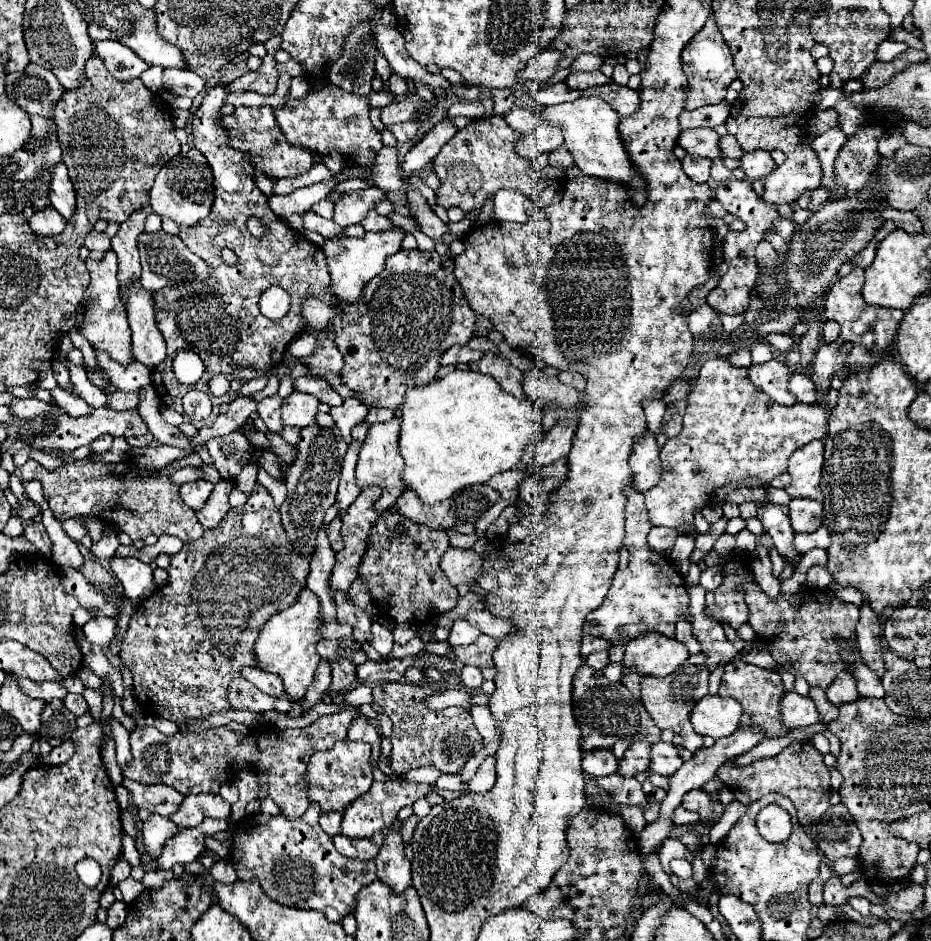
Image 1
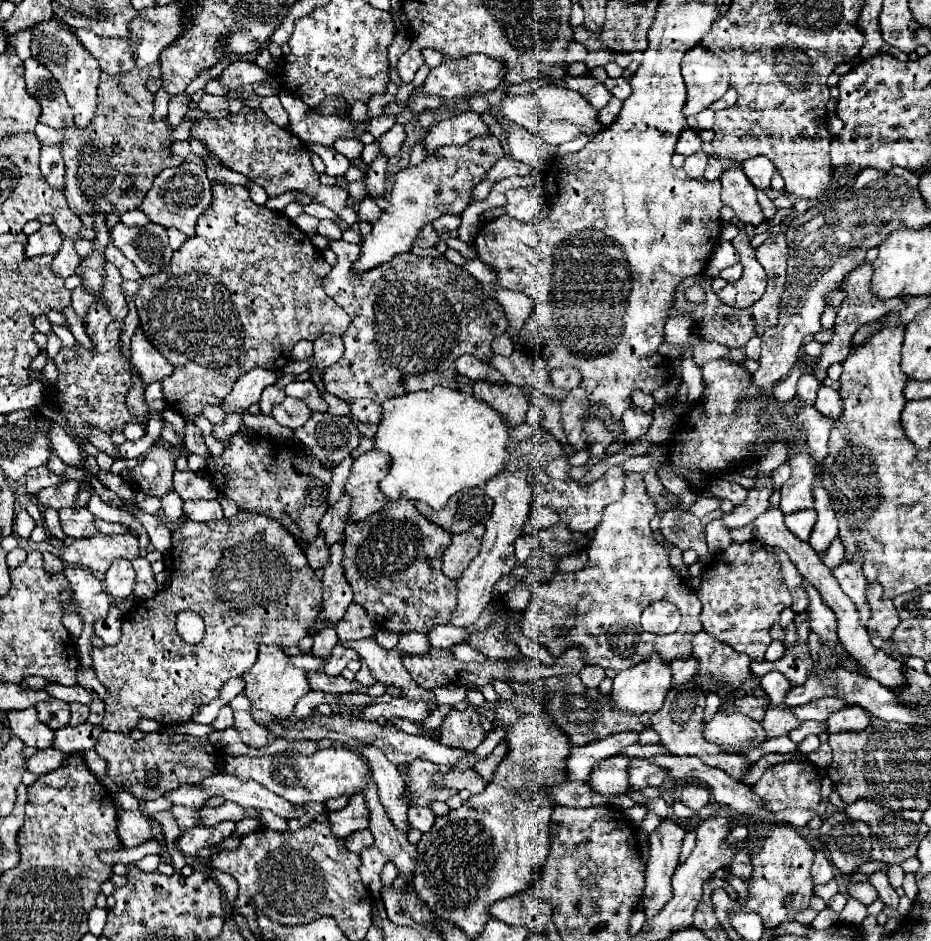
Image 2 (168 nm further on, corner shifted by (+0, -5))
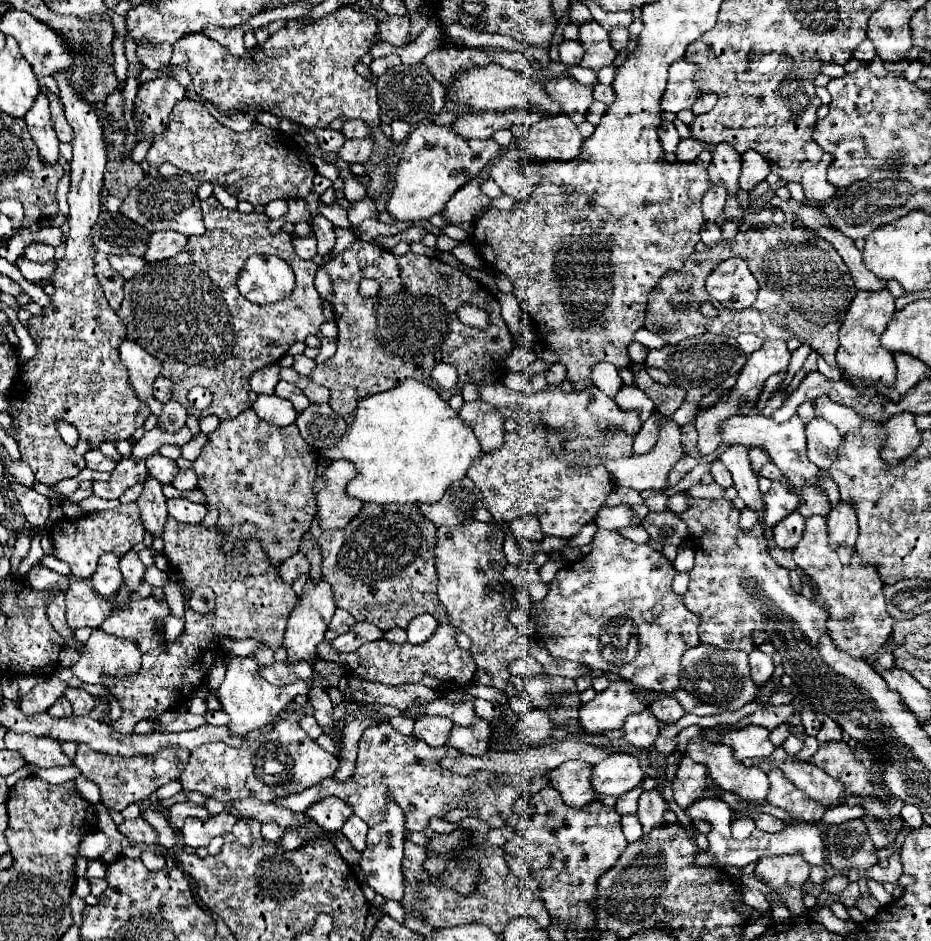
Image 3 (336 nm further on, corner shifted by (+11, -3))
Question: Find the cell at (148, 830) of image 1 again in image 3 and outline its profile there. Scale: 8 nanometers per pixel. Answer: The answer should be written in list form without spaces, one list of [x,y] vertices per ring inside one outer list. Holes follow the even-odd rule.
[[[177,802],[177,804],[173,804],[173,806],[169,808],[169,824],[171,824],[175,830],[179,830],[179,828],[183,826],[185,818],[189,818],[189,816],[193,816],[193,818],[207,818],[209,812],[207,812],[207,808],[195,806],[195,804],[191,804],[191,802]]]

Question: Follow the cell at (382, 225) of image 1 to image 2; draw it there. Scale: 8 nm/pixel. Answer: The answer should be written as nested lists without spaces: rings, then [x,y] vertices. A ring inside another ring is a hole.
[[[244,106],[238,114],[230,114],[226,118],[192,120],[190,136],[200,140],[210,152],[214,152],[226,168],[244,174],[252,182],[260,184],[266,190],[268,198],[280,196],[290,190],[300,190],[306,192],[314,202],[334,210],[350,226],[358,222],[358,214],[346,206],[348,190],[322,186],[318,180],[318,172],[312,166],[308,146],[290,130],[276,126],[264,112]]]

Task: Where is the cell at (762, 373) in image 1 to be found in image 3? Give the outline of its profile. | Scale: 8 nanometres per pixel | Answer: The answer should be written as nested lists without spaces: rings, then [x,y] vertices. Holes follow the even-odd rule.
[[[813,418],[805,428],[807,428],[807,458],[821,470],[827,470],[833,462],[837,448],[841,446],[841,434],[833,424],[821,418]]]

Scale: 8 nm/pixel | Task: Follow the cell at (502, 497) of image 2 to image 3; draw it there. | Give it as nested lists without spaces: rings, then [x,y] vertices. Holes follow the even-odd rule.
[[[445,622],[445,624],[439,624],[435,634],[421,646],[413,646],[409,642],[405,642],[403,646],[397,646],[387,640],[375,640],[375,642],[363,644],[353,654],[337,654],[331,648],[331,644],[327,640],[323,640],[317,646],[317,654],[323,660],[345,664],[349,674],[357,674],[371,682],[393,684],[393,686],[395,684],[423,684],[423,686],[443,694],[443,692],[451,692],[451,690],[471,684],[475,670],[477,670],[477,664],[471,660],[471,654],[457,646],[457,640],[455,640],[457,630],[459,630],[457,626],[453,626],[451,622]]]

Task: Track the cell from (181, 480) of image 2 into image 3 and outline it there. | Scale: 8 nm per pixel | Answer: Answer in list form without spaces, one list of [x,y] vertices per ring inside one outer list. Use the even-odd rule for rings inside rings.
[[[153,454],[147,458],[147,470],[153,478],[157,478],[161,484],[173,484],[173,476],[177,476],[179,466],[175,460],[169,460],[165,456]]]

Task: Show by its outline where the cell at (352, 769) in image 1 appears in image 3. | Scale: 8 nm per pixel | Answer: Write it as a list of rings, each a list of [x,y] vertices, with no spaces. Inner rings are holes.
[[[279,720],[275,724],[273,732],[269,732],[253,742],[247,742],[241,748],[231,748],[223,742],[199,746],[197,750],[191,752],[191,760],[185,768],[185,772],[181,774],[181,784],[183,784],[183,790],[197,790],[209,798],[219,800],[219,802],[229,802],[229,800],[237,800],[237,798],[249,798],[249,796],[253,796],[261,802],[271,802],[273,798],[303,792],[307,788],[319,784],[321,780],[331,778],[337,768],[339,768],[339,758],[329,754],[313,738],[309,738],[309,734],[297,722]]]

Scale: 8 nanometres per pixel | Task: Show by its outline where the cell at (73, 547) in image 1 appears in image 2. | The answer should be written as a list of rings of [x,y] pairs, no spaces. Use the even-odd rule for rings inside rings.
[[[68,566],[64,570],[64,576],[74,588],[74,604],[76,612],[82,618],[82,636],[76,642],[77,654],[81,666],[93,666],[90,654],[90,636],[94,634],[94,622],[108,616],[110,610],[110,598],[104,592],[102,584],[94,578],[90,570]]]

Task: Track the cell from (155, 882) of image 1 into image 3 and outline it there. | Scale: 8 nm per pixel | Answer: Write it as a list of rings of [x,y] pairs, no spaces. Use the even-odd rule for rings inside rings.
[[[143,852],[143,854],[141,854],[141,862],[143,862],[149,870],[161,870],[161,868],[165,868],[165,858],[159,856],[159,854],[153,854],[153,852]]]

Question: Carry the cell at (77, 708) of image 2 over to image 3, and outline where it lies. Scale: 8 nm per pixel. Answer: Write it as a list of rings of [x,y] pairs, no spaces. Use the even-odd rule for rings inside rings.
[[[63,696],[49,708],[49,714],[55,716],[55,718],[63,718],[63,716],[71,716],[73,714],[73,708],[69,704],[69,700],[65,700]]]

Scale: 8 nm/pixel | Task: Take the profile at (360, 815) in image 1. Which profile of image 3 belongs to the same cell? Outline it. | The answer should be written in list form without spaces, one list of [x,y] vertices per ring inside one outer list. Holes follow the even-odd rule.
[[[329,796],[329,798],[319,800],[319,804],[313,804],[305,814],[309,818],[313,818],[323,830],[337,832],[337,830],[341,830],[345,820],[353,814],[353,810],[341,798]]]

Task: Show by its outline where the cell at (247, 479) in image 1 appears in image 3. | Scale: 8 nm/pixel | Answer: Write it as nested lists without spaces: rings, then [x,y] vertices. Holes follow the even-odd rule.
[[[251,408],[241,412],[233,420],[225,420],[211,434],[209,442],[203,446],[199,458],[193,462],[193,470],[197,472],[197,486],[207,496],[207,508],[219,508],[217,526],[227,532],[229,540],[247,540],[257,538],[261,546],[267,550],[271,564],[279,566],[285,558],[299,552],[299,540],[309,530],[311,520],[317,512],[313,504],[313,480],[315,468],[319,462],[319,454],[305,444],[295,424],[285,428],[277,428],[265,420],[261,420]]]

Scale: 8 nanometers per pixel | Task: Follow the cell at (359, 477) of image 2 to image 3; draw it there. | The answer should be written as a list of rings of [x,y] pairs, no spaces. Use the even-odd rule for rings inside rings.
[[[335,460],[325,466],[323,476],[315,480],[317,494],[317,512],[321,516],[323,530],[345,528],[363,508],[353,496],[345,496],[345,484],[357,476],[357,470],[349,460]]]

